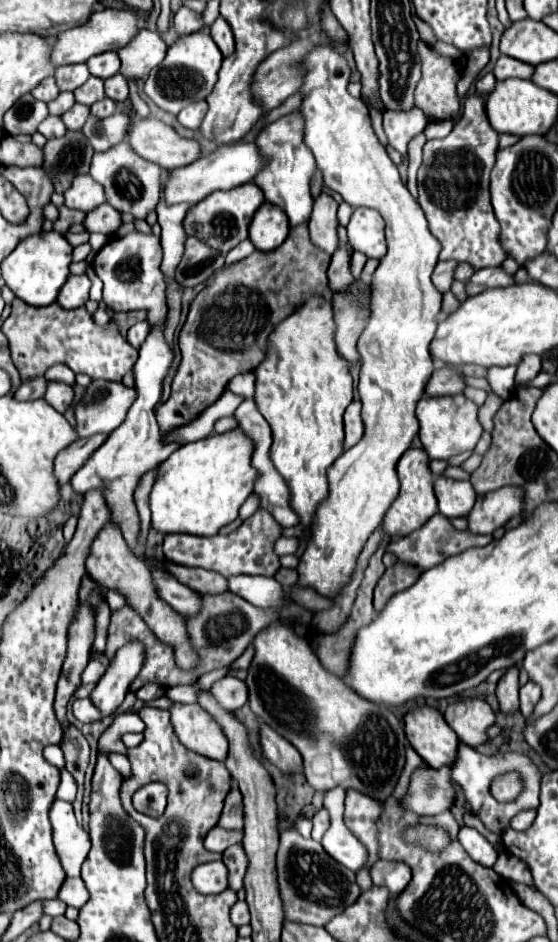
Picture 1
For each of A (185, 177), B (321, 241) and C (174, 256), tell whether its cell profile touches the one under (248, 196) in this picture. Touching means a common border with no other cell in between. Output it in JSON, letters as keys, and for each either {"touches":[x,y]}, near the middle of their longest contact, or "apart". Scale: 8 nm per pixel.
{"A":{"touches":[222,189]},"B":"apart","C":{"touches":[184,223]}}

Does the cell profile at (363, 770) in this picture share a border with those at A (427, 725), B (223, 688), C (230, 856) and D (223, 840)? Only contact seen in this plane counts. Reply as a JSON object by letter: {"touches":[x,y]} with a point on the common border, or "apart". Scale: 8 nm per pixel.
{"A":{"touches":[405,732]},"B":{"touches":[247,691]},"C":"apart","D":"apart"}

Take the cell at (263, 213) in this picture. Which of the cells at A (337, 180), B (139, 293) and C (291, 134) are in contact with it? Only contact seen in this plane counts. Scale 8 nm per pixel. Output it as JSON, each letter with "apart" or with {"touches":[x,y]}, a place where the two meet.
{"A":"apart","B":"apart","C":{"touches":[282,210]}}

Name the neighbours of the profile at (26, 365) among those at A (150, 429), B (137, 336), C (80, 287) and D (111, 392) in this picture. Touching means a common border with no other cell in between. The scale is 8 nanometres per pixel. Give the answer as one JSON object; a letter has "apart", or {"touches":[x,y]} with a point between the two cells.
{"A":{"touches":[136,359]},"B":{"touches":[130,343]},"C":{"touches":[68,309]},"D":{"touches":[107,379]}}

